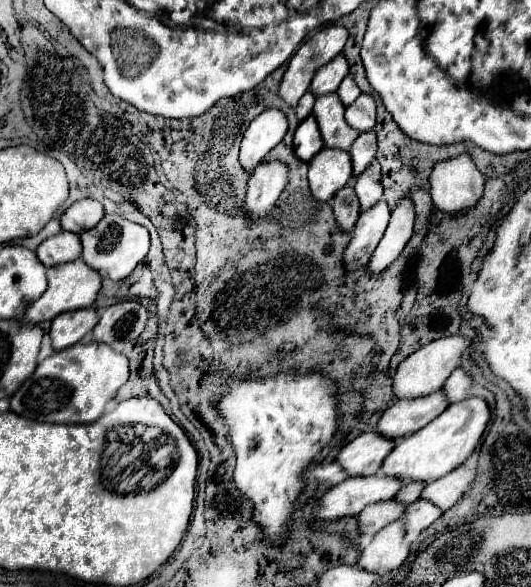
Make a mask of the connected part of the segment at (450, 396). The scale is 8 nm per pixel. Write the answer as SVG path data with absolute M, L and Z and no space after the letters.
M461 368L453 370L453 374L447 378L447 382L443 386L443 392L445 392L449 404L459 402L463 398L473 398L473 396L479 396L479 398L485 398L485 400L495 400L495 396L489 390L475 384Z

